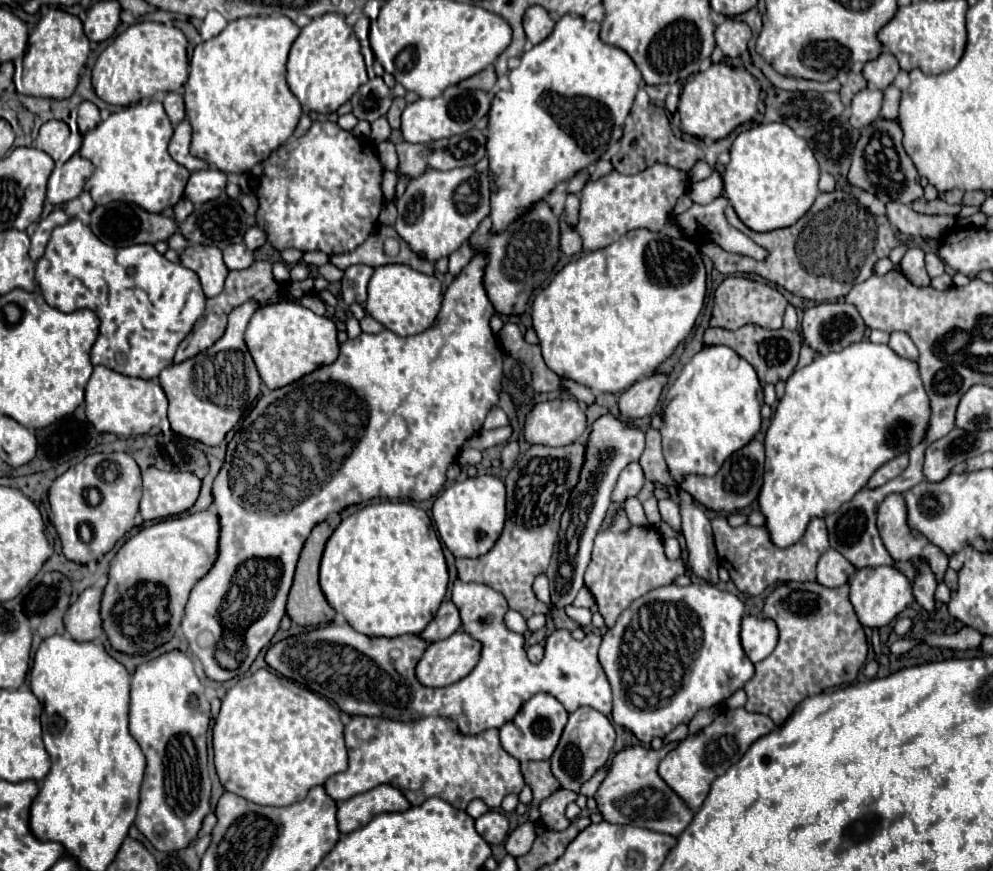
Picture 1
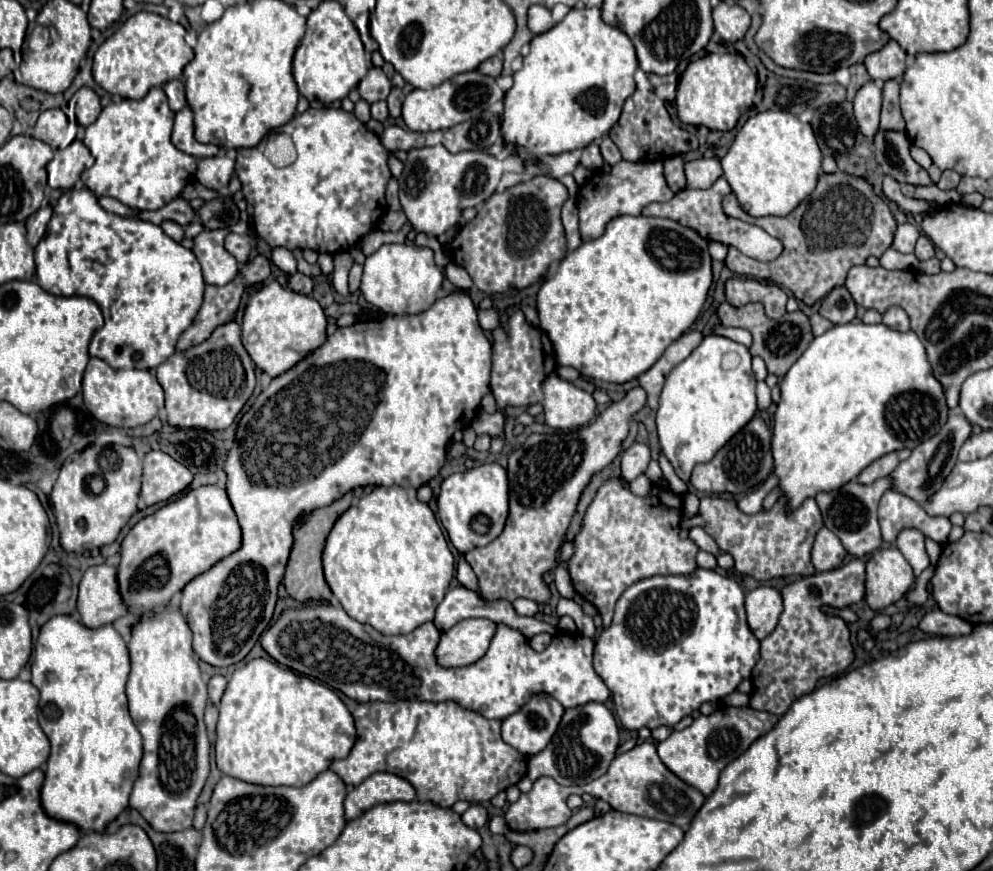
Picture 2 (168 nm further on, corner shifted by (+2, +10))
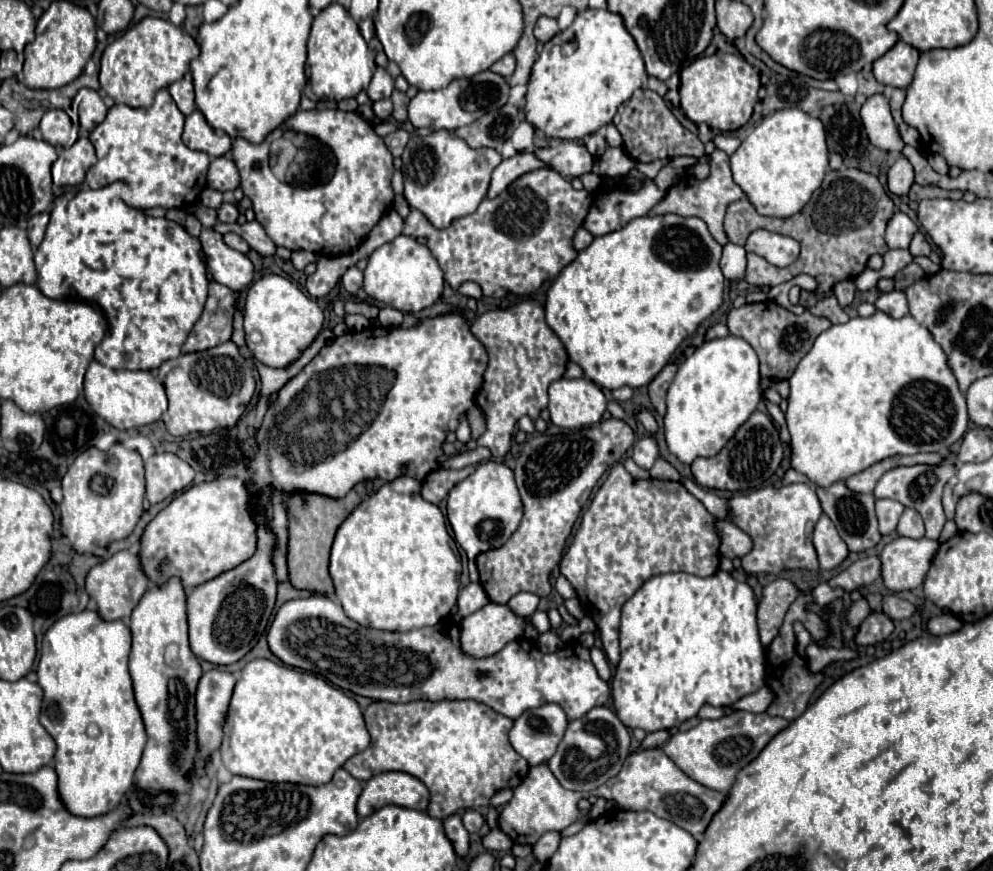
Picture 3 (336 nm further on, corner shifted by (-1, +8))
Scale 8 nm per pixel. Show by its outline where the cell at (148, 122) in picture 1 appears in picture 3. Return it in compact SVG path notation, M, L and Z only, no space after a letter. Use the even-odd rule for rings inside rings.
M165 88L155 94L155 102L149 108L131 108L127 104L115 104L107 112L107 118L89 134L89 140L97 152L97 164L89 168L85 184L89 188L103 188L113 182L123 182L127 186L127 192L123 198L125 198L125 204L129 204L131 208L161 206L165 210L171 210L181 206L185 208L197 202L199 194L205 190L205 174L211 160L205 152L189 150L181 142L183 122L185 122L185 116L177 110L177 104L173 102L173 98L169 98L169 92Z

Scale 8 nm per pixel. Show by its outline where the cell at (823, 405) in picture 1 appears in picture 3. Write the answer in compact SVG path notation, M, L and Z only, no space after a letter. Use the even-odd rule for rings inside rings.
M877 312L869 318L851 318L847 324L837 324L831 326L829 330L821 332L813 344L813 348L807 352L807 356L799 362L797 370L793 372L793 376L789 378L791 384L791 392L789 392L789 408L785 412L787 418L787 426L789 426L789 434L791 434L791 468L795 468L797 472L805 474L813 484L827 488L835 482L847 480L853 474L863 472L865 468L873 466L875 462L895 456L895 454L917 454L917 452L941 452L951 448L967 430L967 406L965 406L965 396L957 390L957 380L953 378L953 372L949 370L947 362L945 362L945 354L941 350L941 346L937 346L937 342L933 342L933 336L913 318L913 316L905 316L905 318L889 318L885 312Z

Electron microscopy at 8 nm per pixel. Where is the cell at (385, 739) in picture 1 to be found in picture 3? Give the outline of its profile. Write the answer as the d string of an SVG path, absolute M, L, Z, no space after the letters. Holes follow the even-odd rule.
M415 700L407 704L371 702L363 716L365 716L367 730L371 734L371 746L355 754L353 758L349 758L343 768L359 782L367 782L369 778L373 778L375 766L379 774L389 770L399 770L419 778L431 792L427 814L431 814L433 818L445 820L455 812L487 806L489 800L495 796L495 792L503 788L519 786L523 776L529 772L527 760L513 750L507 738L507 732L513 726L513 720L489 710L489 706L479 704L475 700L441 700L441 702Z

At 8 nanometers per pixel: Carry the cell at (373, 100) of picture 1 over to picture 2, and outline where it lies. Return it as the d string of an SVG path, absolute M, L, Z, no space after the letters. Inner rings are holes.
M370 68L366 78L358 84L358 92L368 104L386 100L386 96L390 94L390 88L392 88L392 84L390 84L388 76L382 72L382 68Z

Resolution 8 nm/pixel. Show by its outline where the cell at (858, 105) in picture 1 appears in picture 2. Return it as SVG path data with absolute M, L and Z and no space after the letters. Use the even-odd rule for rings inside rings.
M870 80L858 90L854 98L854 118L858 122L860 132L868 138L872 138L874 132L878 132L880 108L882 108L882 88L874 80Z

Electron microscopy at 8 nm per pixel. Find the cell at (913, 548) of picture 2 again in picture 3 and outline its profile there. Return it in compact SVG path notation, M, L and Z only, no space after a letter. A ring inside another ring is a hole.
M905 508L903 516L899 520L899 526L897 526L897 534L905 536L905 538L913 538L913 540L923 538L925 536L925 526L921 522L921 516L915 510Z

